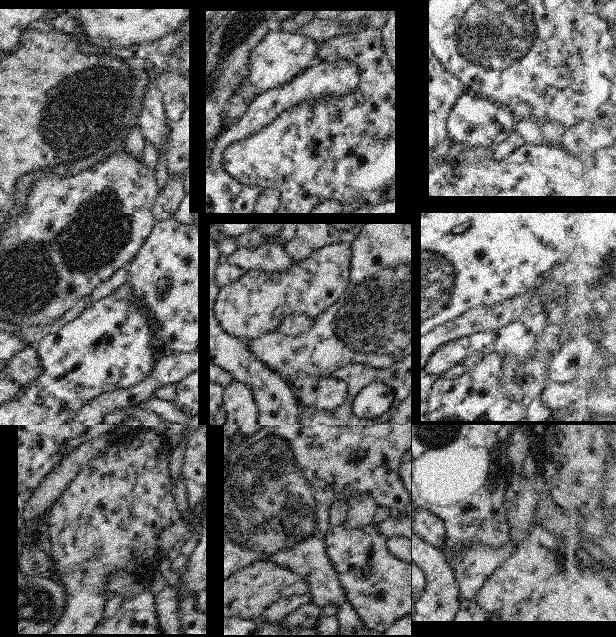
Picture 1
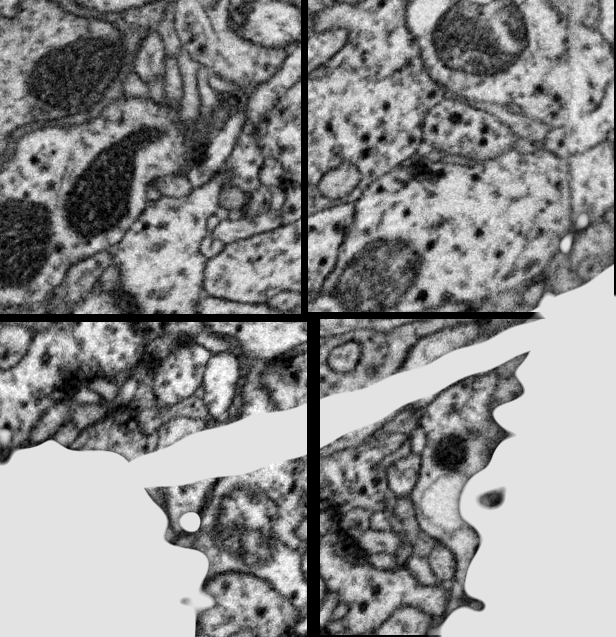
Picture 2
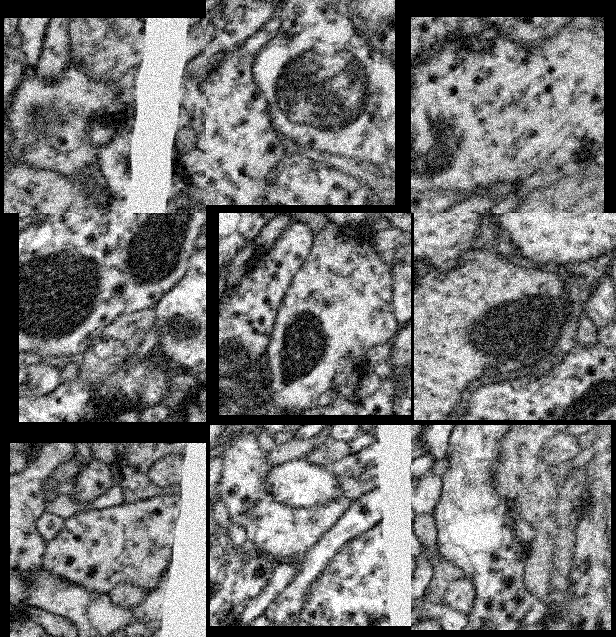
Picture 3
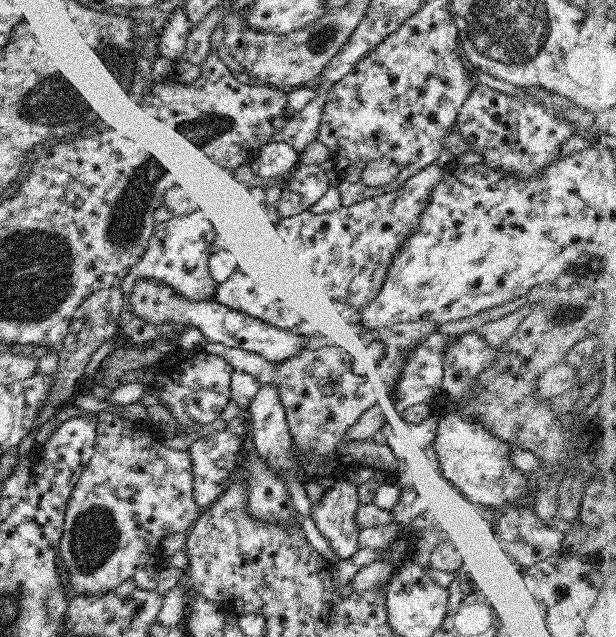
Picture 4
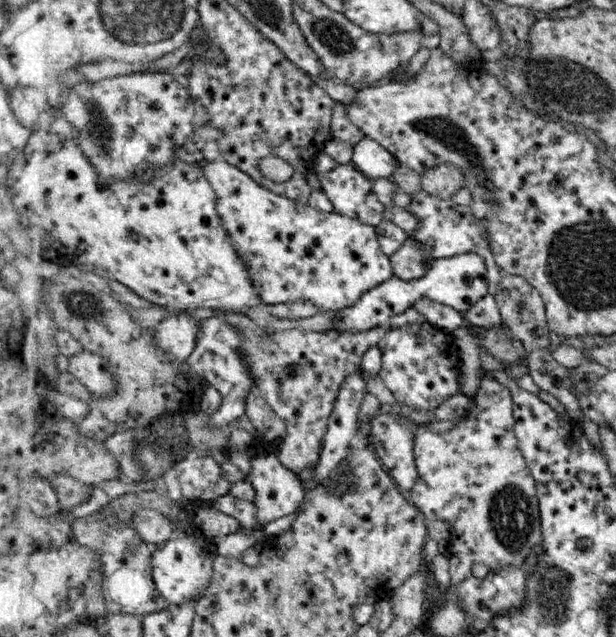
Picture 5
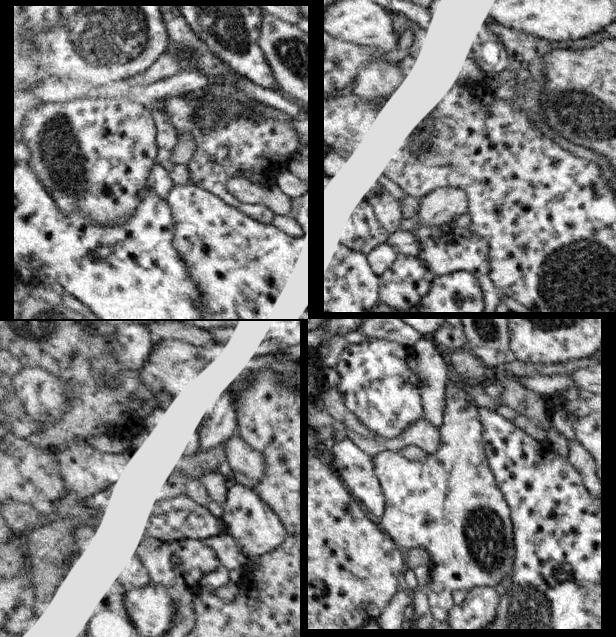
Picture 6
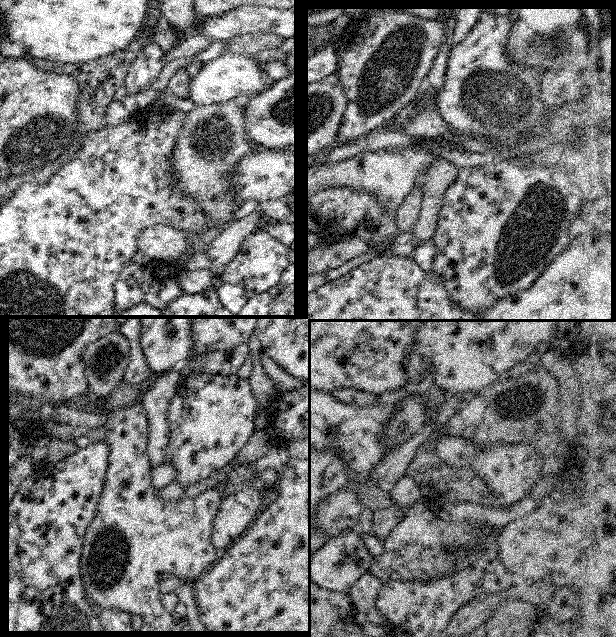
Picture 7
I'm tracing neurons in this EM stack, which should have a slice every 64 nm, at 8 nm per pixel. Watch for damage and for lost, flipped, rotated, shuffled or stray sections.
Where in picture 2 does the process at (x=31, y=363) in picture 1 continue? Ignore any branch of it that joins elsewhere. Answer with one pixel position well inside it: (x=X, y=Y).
(x=6, y=348)

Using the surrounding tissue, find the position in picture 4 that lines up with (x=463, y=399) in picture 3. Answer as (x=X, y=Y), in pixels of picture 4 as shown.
(x=31, y=167)

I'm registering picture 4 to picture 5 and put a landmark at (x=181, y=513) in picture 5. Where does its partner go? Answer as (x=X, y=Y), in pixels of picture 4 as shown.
(x=424, y=542)

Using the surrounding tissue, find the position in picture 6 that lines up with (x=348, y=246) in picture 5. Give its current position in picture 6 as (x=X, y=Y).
(x=344, y=272)

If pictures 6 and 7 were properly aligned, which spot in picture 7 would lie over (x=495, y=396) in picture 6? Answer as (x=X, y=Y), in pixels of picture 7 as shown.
(x=99, y=427)

